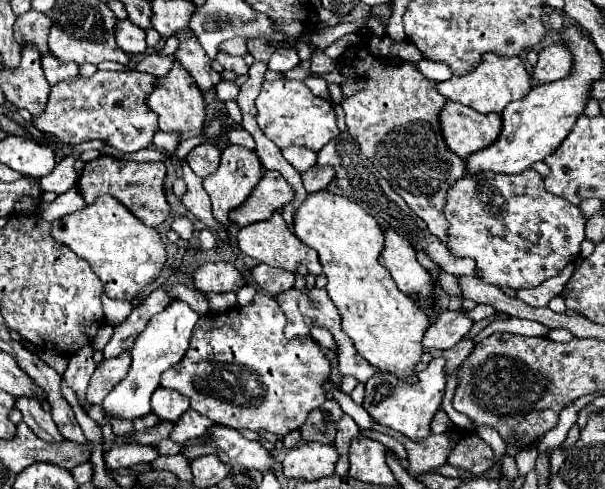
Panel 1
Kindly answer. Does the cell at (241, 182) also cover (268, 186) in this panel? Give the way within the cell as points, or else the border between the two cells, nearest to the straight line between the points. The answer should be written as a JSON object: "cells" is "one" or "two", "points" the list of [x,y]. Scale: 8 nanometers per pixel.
{"cells":"two","points":[[233,223],[231,213],[246,202],[248,196],[258,185],[263,175]]}

